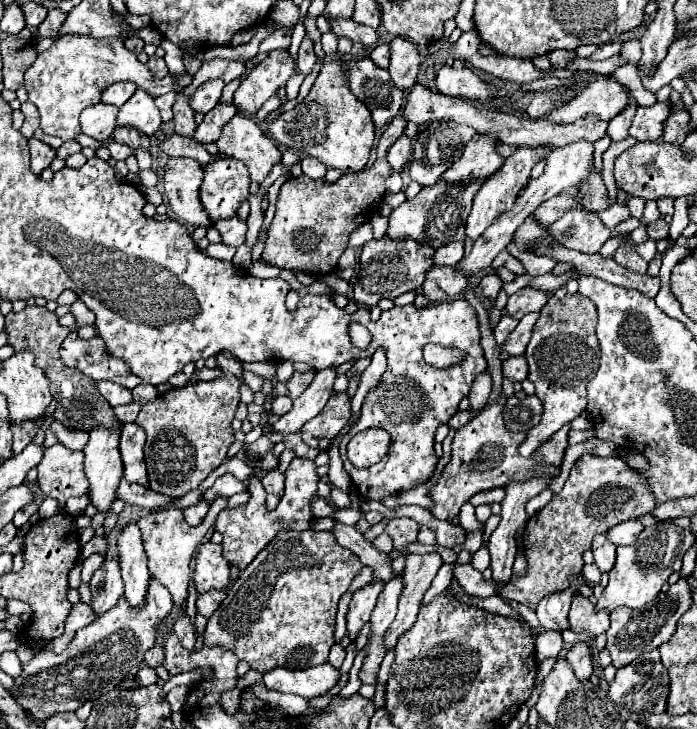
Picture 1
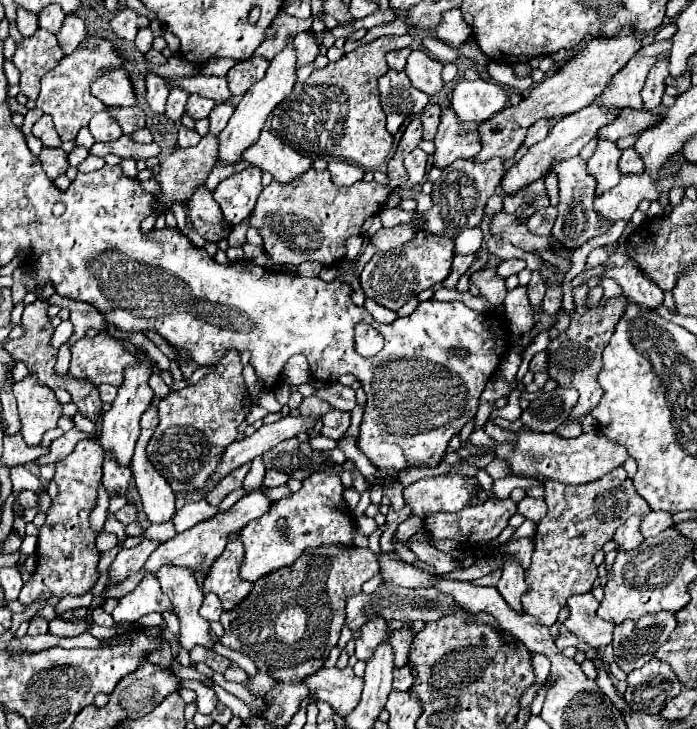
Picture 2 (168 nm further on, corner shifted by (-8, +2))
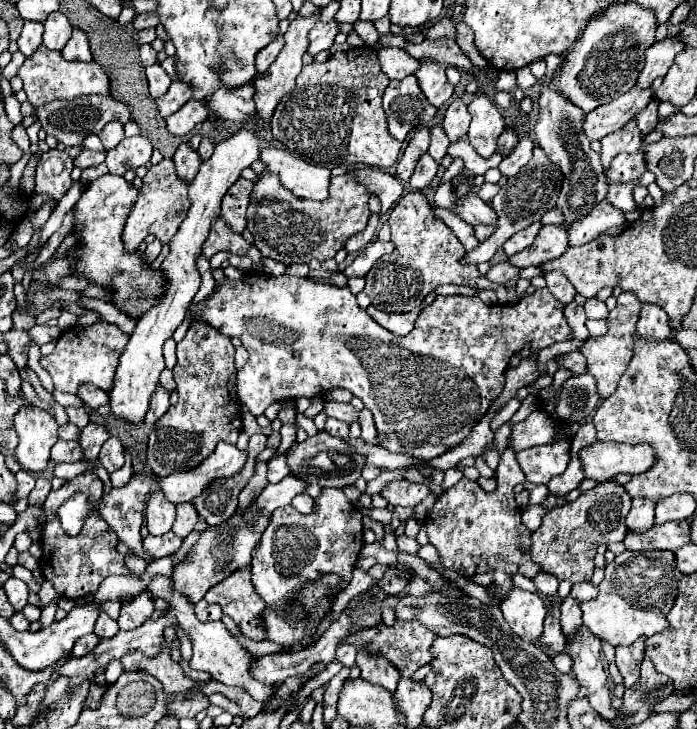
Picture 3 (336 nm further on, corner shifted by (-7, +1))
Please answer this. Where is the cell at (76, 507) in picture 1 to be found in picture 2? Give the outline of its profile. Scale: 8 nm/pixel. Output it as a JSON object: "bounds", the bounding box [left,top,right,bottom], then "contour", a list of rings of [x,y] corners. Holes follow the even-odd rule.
{"bounds":[102,458,132,496],"contour":[[[104,458],[104,478],[102,478],[102,486],[106,488],[108,496],[114,494],[126,494],[128,486],[132,482],[132,470],[130,468],[122,468],[116,466],[116,462],[112,462],[112,458]]]}

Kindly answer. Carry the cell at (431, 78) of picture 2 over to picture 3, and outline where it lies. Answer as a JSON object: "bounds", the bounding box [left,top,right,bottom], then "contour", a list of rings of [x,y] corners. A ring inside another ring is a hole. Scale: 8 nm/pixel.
{"bounds":[415,61,455,107],"contour":[[[421,61],[421,67],[415,73],[415,77],[419,79],[419,85],[427,101],[431,101],[435,107],[443,107],[453,97],[455,87],[447,81],[445,67],[441,63]]]}

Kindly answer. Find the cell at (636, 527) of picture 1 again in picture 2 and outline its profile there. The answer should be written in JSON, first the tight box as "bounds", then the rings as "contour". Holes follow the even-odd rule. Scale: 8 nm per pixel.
{"bounds":[640,512,672,538],"contour":[[[650,512],[648,516],[644,516],[642,524],[640,524],[640,532],[644,538],[648,536],[656,536],[662,530],[666,530],[668,526],[672,526],[672,514],[664,514],[664,512]]]}

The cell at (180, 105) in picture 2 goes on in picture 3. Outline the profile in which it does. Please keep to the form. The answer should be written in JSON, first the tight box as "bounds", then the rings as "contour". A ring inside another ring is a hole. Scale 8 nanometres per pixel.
{"bounds":[157,81,191,117],"contour":[[[173,81],[169,91],[157,99],[157,107],[159,107],[159,113],[165,117],[165,115],[173,115],[175,111],[179,111],[187,101],[191,99],[191,87],[187,87],[183,81]]]}

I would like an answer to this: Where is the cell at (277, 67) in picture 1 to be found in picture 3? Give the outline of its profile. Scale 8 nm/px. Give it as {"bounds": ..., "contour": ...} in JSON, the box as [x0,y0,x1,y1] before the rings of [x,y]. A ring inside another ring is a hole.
{"bounds":[309,21,339,55],"contour":[[[329,21],[329,23],[317,23],[311,33],[309,33],[309,53],[317,55],[319,51],[325,51],[333,45],[335,35],[339,33],[339,23],[337,21]]]}

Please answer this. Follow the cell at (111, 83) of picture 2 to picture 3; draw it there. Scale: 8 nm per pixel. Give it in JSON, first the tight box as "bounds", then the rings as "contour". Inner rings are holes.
{"bounds":[19,45,109,107],"contour":[[[45,45],[39,49],[37,55],[33,55],[31,59],[25,59],[23,67],[19,69],[19,77],[25,85],[25,93],[33,107],[41,107],[47,101],[53,101],[55,97],[71,101],[73,97],[79,97],[79,95],[93,95],[93,93],[109,95],[109,79],[107,79],[107,73],[103,71],[103,67],[99,67],[99,63],[95,63],[95,61],[69,63],[63,59],[61,53],[47,51]]]}

